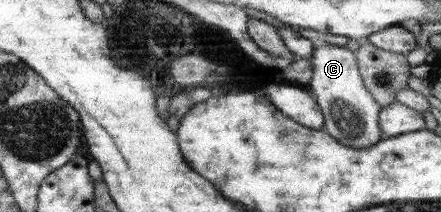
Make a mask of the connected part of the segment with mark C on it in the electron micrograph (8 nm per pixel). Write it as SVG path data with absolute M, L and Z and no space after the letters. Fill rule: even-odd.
M315 38L312 61L312 78L306 86L317 97L324 115L324 130L339 143L353 149L367 149L384 138L380 127L380 111L383 107L365 88L356 52L346 46L338 46Z

